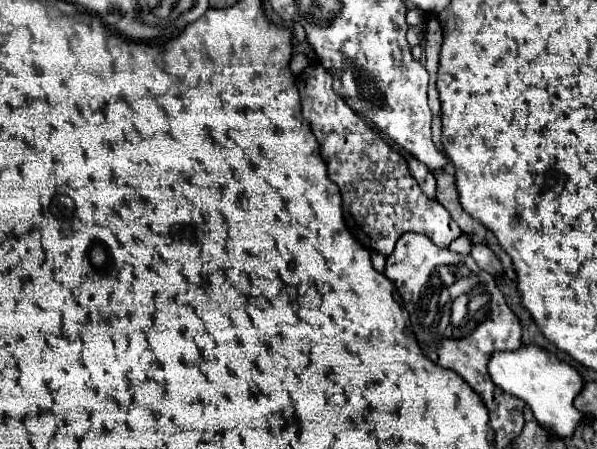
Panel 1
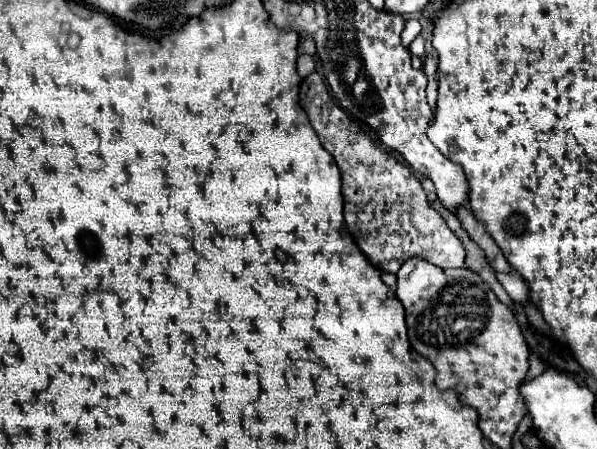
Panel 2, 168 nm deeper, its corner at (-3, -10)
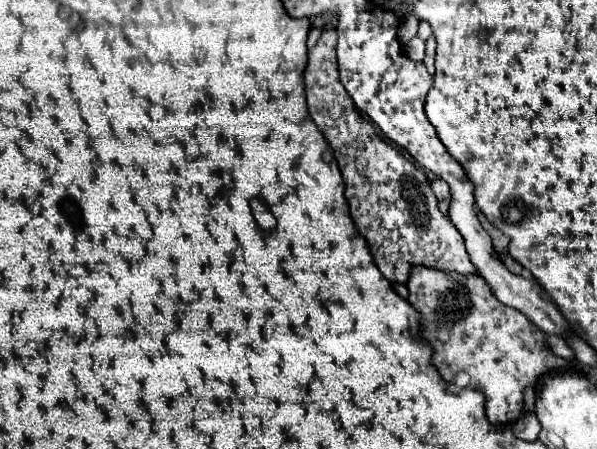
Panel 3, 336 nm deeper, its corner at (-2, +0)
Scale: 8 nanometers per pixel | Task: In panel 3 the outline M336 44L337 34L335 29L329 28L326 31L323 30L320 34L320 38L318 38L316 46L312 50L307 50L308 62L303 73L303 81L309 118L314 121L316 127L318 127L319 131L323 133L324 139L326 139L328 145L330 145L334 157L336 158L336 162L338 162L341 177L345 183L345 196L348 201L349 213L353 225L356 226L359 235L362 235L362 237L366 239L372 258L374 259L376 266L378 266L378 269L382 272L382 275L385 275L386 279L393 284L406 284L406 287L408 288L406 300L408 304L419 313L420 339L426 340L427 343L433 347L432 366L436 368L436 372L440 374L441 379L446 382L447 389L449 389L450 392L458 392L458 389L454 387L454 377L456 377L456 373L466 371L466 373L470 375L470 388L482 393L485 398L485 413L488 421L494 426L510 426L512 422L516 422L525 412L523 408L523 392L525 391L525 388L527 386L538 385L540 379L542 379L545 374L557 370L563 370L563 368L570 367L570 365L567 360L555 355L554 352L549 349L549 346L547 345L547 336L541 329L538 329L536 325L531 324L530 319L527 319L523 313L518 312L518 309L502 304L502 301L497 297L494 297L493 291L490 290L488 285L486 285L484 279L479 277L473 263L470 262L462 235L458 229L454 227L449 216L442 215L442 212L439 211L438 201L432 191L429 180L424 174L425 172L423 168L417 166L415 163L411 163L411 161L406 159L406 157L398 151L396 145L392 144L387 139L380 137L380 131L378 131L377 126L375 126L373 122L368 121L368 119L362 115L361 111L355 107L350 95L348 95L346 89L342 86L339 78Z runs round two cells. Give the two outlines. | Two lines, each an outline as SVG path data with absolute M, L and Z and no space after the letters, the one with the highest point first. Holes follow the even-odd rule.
M335 29L323 30L320 34L320 38L318 38L318 42L316 46L312 50L307 50L307 58L308 62L305 67L305 71L303 73L303 81L305 86L305 97L308 108L309 118L314 121L316 127L318 127L319 131L321 131L324 135L324 139L326 139L328 145L330 145L334 157L336 158L336 162L338 162L338 166L341 171L341 177L345 183L345 196L349 205L349 213L352 218L353 225L356 226L357 232L359 235L362 235L364 239L366 239L367 245L370 249L370 253L372 258L374 259L376 266L382 272L382 275L386 276L388 281L391 281L393 284L405 284L407 280L409 280L409 271L413 267L417 267L417 265L424 265L427 268L434 269L443 269L445 272L457 272L461 274L477 274L476 269L473 263L470 262L469 255L467 253L467 249L465 247L465 241L462 238L462 235L454 227L452 221L449 219L449 216L442 215L442 212L438 209L438 201L436 200L436 196L432 191L430 186L430 182L424 174L423 168L417 166L415 163L411 163L402 153L400 153L396 147L396 145L389 142L387 139L383 139L380 137L380 131L378 131L377 126L373 124L373 122L368 121L364 115L362 115L361 111L357 109L350 97L348 95L344 86L339 78L338 71L338 63L337 63L337 55L336 55L336 44L337 44L337 34Z
M417 265L409 271L407 302L419 313L419 336L433 347L432 366L447 384L447 389L457 391L454 377L460 371L470 375L470 388L485 398L488 421L499 427L510 426L524 414L523 392L527 386L536 386L545 374L570 367L567 360L555 355L547 345L545 333L531 324L518 309L502 304L478 274L445 272L443 269Z

